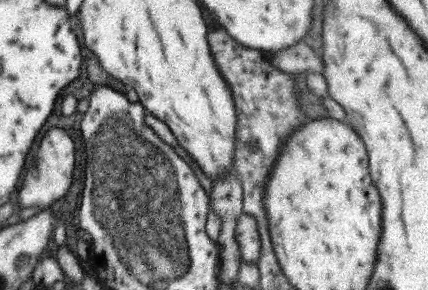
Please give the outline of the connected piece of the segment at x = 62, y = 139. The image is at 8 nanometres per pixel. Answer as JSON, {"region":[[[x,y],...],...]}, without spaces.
{"region":[[[60,128],[48,130],[40,140],[40,146],[36,150],[34,166],[24,174],[24,182],[20,186],[20,192],[16,194],[18,204],[28,208],[39,206],[43,210],[52,202],[63,198],[70,190],[72,180],[74,180],[74,164],[76,164],[74,156],[76,156],[76,152],[72,138]]]}

